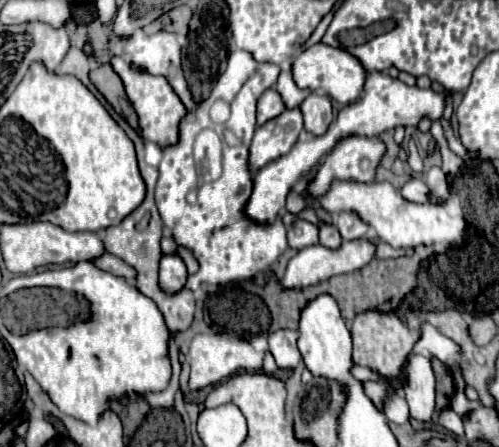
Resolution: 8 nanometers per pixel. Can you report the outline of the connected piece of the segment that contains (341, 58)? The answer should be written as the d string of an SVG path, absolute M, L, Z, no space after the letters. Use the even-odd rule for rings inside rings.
M323 42L313 44L307 50L303 50L301 54L297 54L291 62L291 72L293 72L293 80L299 88L309 88L309 90L323 88L333 100L337 100L343 106L353 104L359 98L359 94L363 92L365 76L367 76L355 56L347 54L347 50L343 50L343 48L333 48Z

